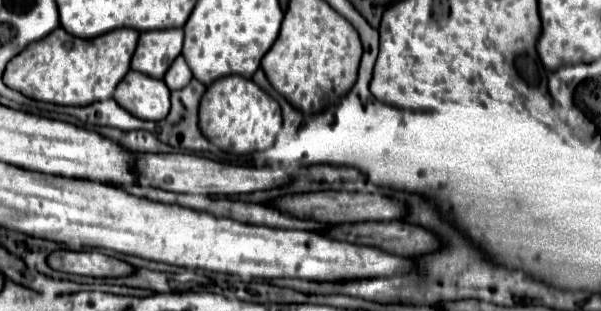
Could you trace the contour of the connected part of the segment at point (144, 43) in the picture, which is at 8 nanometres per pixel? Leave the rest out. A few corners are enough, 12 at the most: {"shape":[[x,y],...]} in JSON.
{"shape":[[183,30],[139,34],[131,68],[163,78],[181,54]]}

